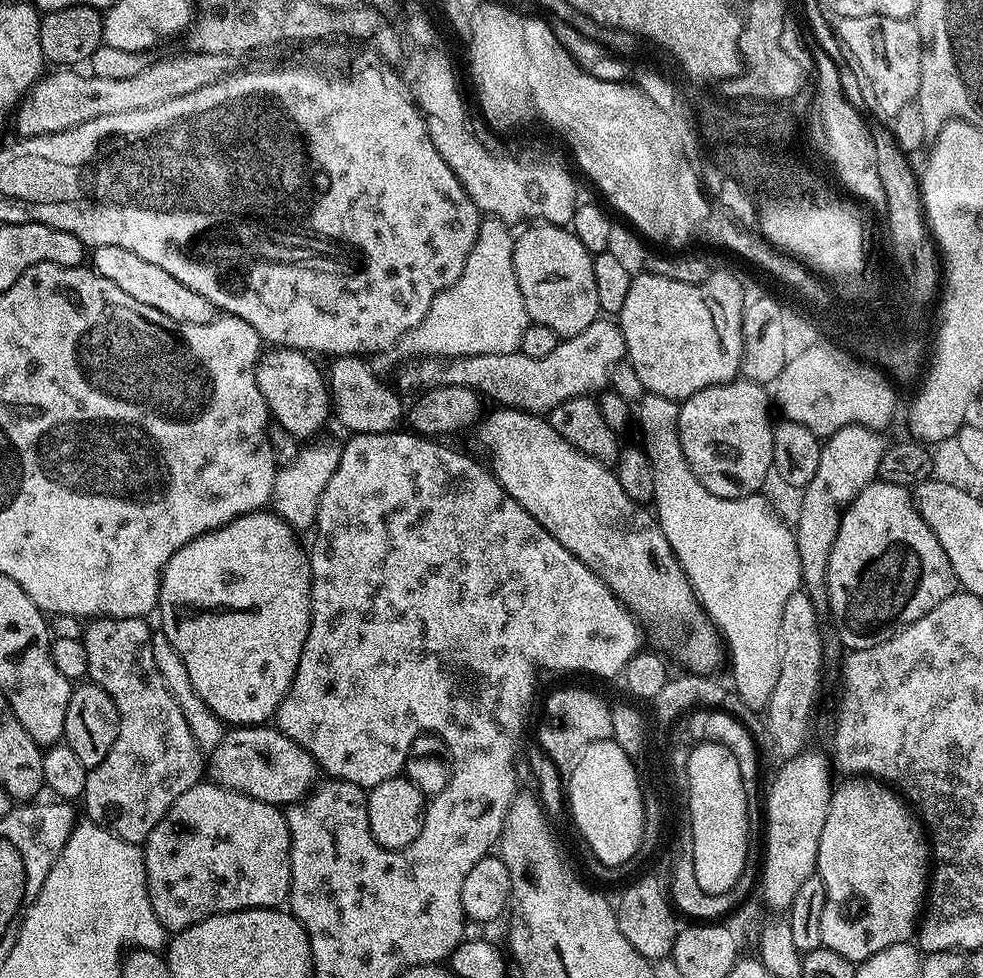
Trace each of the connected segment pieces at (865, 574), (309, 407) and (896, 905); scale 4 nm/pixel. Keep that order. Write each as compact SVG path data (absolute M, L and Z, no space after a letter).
M877 479L867 484L843 509L838 538L828 563L828 612L845 649L873 648L886 642L910 622L922 618L954 590L946 551L916 508L913 493L903 484Z
M277 347L268 351L256 361L256 385L262 390L269 413L297 441L319 437L328 416L330 420L333 415L332 393L325 375L320 374L319 368L312 362L313 357L303 350Z
M844 778L833 787L826 826L822 826L822 838L818 842L816 872L826 890L826 906L822 910L823 947L859 962L878 954L878 950L886 950L886 946L913 939L922 915L922 901L930 887L930 844L917 813L891 787L875 778Z

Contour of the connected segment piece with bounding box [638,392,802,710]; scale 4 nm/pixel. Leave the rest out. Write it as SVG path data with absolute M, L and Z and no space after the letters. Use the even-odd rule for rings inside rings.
M653 392L644 394L638 404L638 424L642 447L648 453L654 470L654 494L652 500L656 523L666 542L676 555L676 561L688 577L692 593L707 614L708 619L716 626L720 639L726 649L727 667L732 667L732 684L740 695L740 700L748 708L763 710L778 686L780 669L780 627L782 626L782 606L790 594L801 591L800 563L796 533L772 509L770 501L764 494L753 494L742 498L720 498L702 486L686 462L678 434L678 414L680 404L677 401L659 396Z

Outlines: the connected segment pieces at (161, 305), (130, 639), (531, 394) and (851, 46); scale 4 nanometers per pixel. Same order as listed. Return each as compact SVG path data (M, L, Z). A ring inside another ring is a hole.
M122 246L92 248L90 267L102 278L110 278L110 282L114 282L118 290L126 290L130 298L135 298L137 302L146 302L146 306L154 306L154 310L162 310L162 314L166 314L166 318L174 318L174 322L201 324L210 322L217 315L218 309L209 300L202 298L202 294L190 290L190 286L182 286L182 282L178 282L174 274L166 274L162 266L146 262L146 258L138 258L138 254Z
M101 616L87 621L88 629L82 633L82 641L86 648L88 661L87 679L97 684L110 698L114 698L114 706L118 706L120 725L118 726L118 738L114 746L110 746L110 754L98 766L90 769L86 778L86 786L82 803L86 811L87 819L95 824L101 824L109 828L118 838L122 838L131 844L143 845L144 841L158 826L158 822L174 806L174 802L186 790L190 790L195 784L201 783L206 772L206 756L201 752L198 742L194 740L194 734L190 732L190 726L186 724L186 718L182 718L182 710L178 702L170 694L158 666L154 662L154 650L152 649L153 629L148 628L147 619L134 616L117 620L111 616Z
M598 318L593 324L586 326L586 330L582 330L582 334L561 339L560 345L551 354L546 354L546 358L526 358L526 354L522 354L518 350L510 354L478 354L477 356L458 356L445 360L439 356L408 358L403 361L405 364L396 372L397 385L395 384L395 387L401 393L412 391L415 393L417 390L437 388L443 384L466 386L479 392L481 397L488 399L489 396L490 399L496 400L492 402L497 405L506 408L521 408L523 412L547 414L554 406L558 406L570 398L599 393L607 385L604 383L611 378L616 363L625 359L624 335L620 333L619 323L612 321L611 324L608 320L611 319Z
M863 16L862 18L839 17L834 24L836 36L844 55L848 57L848 65L858 74L858 82L862 86L864 103L867 111L881 116L884 122L890 122L900 111L913 103L918 94L918 86L922 78L922 54L924 47L920 41L920 32L911 19L886 18L885 16Z

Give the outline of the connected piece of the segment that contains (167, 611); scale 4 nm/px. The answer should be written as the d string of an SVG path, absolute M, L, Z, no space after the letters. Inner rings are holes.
M271 510L247 512L182 546L160 575L159 627L186 662L198 698L225 725L260 726L271 721L296 677L312 625L312 561L296 536Z

